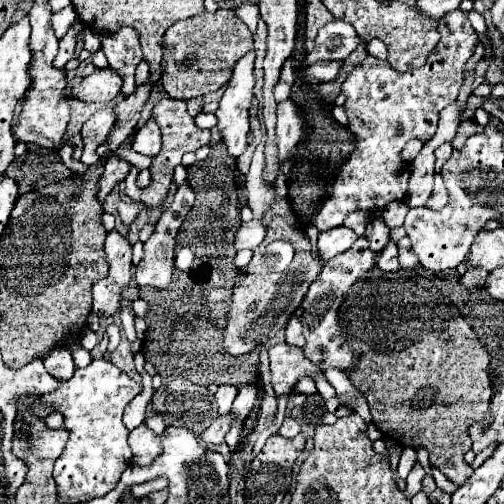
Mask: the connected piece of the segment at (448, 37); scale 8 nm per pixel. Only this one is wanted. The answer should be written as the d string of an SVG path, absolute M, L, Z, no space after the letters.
M453 10L441 18L439 34L441 42L425 66L401 74L395 72L387 60L367 56L367 60L355 66L343 82L349 130L357 136L357 144L349 160L341 166L329 200L321 204L321 210L314 218L319 230L341 226L345 216L353 210L381 216L389 202L405 200L409 168L399 152L411 138L431 140L435 136L439 112L457 100L465 78L465 62L473 56L479 42L469 18L461 10Z

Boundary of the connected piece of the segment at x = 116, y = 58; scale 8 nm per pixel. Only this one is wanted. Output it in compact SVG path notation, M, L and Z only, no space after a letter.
M121 28L109 36L103 36L103 48L107 56L109 66L121 76L123 80L123 94L129 96L137 84L135 84L135 68L143 58L141 44L139 44L139 34L133 32L131 28Z

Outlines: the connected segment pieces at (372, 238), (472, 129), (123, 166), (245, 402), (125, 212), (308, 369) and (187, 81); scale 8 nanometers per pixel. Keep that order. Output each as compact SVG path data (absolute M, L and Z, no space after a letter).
M375 218L373 222L367 225L365 236L367 236L373 252L381 252L382 246L386 245L389 241L389 232L391 232L391 230L385 226L383 218Z
M465 120L465 122L461 122L459 128L457 128L457 134L455 134L453 142L451 142L453 148L461 148L469 136L479 134L479 132L483 132L483 126L479 126L477 122L473 122L473 120Z
M109 156L107 164L103 166L103 174L99 178L99 188L97 188L97 200L99 204L105 202L107 194L125 180L125 176L129 174L129 162L119 160L117 156Z
M241 386L239 388L239 394L237 394L237 398L233 402L233 408L231 408L231 412L235 412L235 422L239 422L239 424L245 422L245 418L253 410L255 398L257 398L255 386Z
M119 202L117 210L119 210L119 218L121 218L123 224L125 224L125 238L127 238L127 234L129 234L131 222L135 220L135 216L137 216L137 212L139 212L141 208L143 208L143 204L139 204L139 202Z
M285 342L269 348L269 364L271 364L271 386L277 396L291 394L297 378L321 374L321 370L303 356L301 348L289 346Z
M219 8L217 12L201 12L193 18L175 22L163 36L161 84L173 100L191 100L217 92L229 82L235 62L249 50L253 50L253 34L233 10Z

